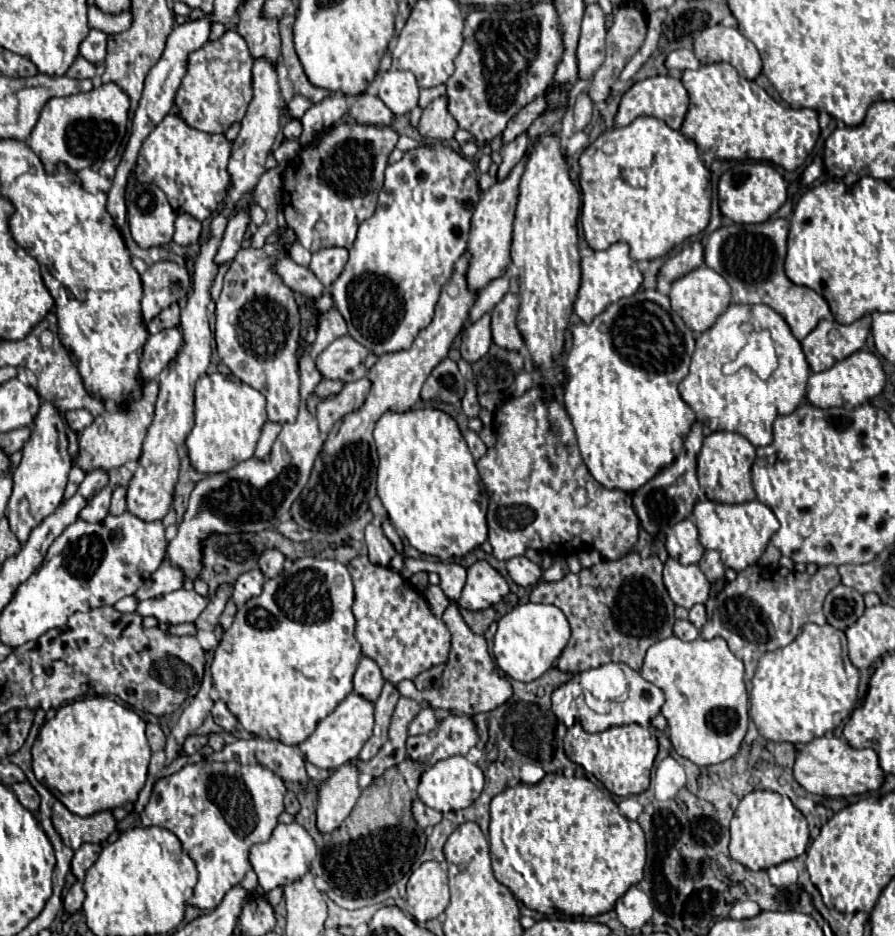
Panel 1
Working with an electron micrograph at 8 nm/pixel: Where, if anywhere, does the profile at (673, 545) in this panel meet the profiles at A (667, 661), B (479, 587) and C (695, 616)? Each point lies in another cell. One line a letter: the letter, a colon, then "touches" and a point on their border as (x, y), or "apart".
A: apart
B: apart
C: apart

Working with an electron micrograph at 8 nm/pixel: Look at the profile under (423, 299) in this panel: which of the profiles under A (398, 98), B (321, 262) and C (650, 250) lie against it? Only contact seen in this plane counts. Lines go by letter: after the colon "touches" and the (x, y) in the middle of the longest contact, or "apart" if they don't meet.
A: apart
B: touches (341, 271)
C: apart

